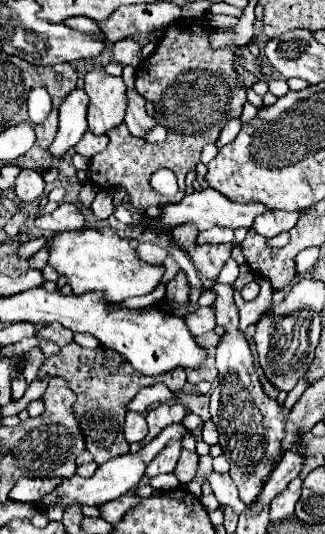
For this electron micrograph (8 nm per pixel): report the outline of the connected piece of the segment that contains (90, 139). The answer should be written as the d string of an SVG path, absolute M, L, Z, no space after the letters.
M84 132L82 140L76 144L76 152L80 152L86 158L92 158L94 154L102 152L104 146L108 146L108 136L96 136L92 132Z

